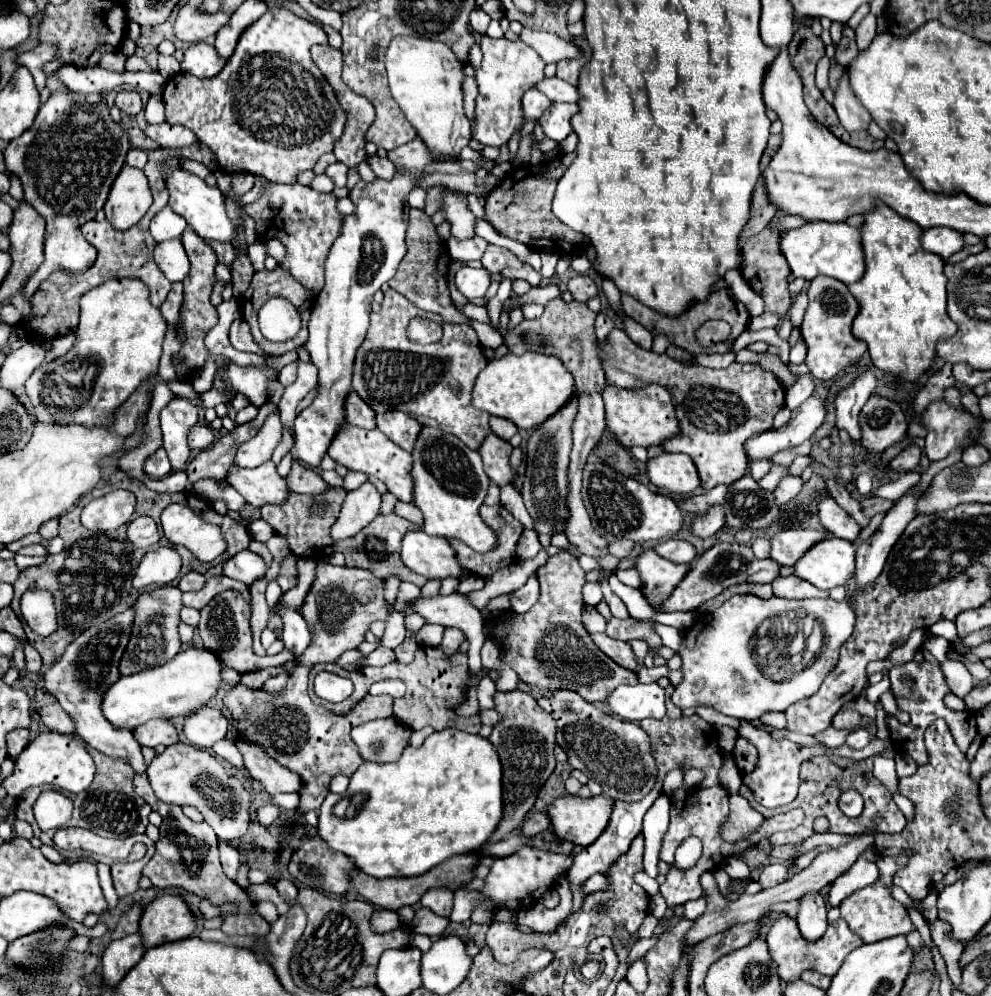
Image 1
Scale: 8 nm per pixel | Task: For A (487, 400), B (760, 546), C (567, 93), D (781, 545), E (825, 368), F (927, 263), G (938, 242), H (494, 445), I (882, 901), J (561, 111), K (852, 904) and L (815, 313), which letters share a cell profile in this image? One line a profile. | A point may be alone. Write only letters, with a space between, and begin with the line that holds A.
A
B
C
D
E L
F
G
H
I K
J

